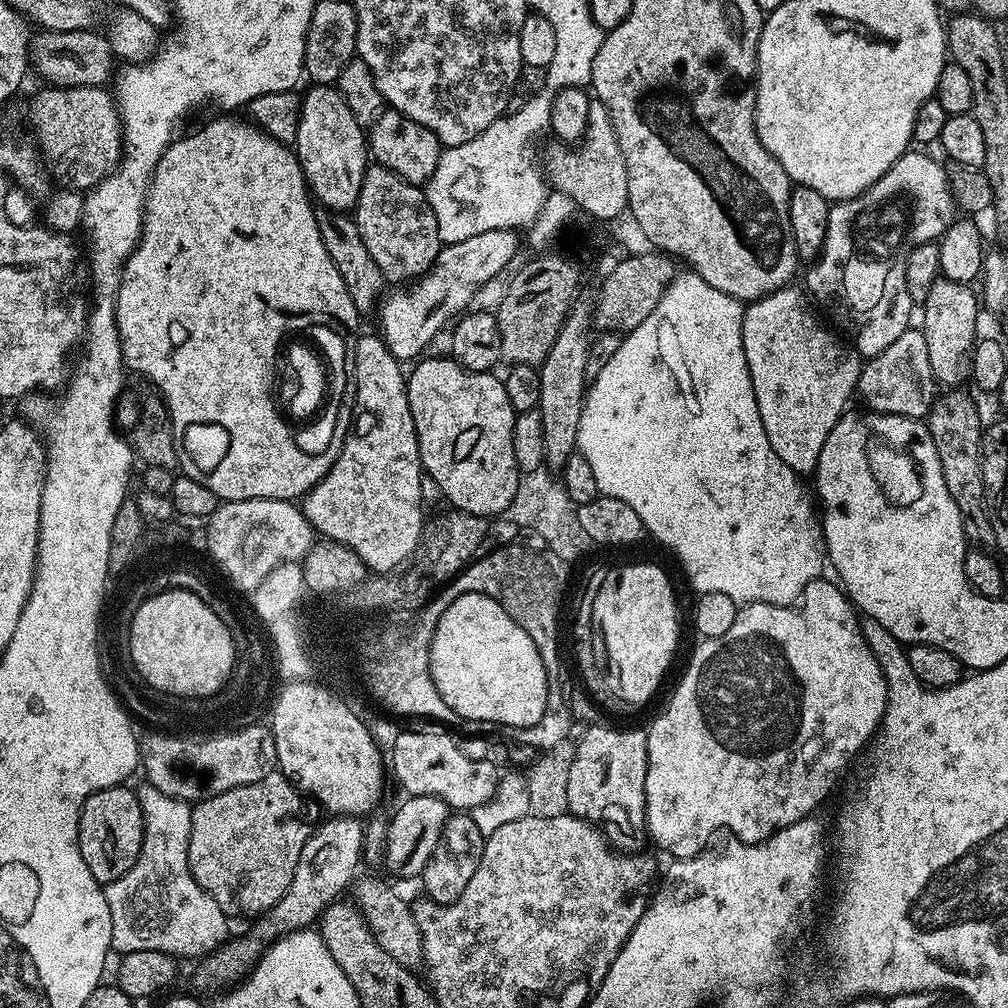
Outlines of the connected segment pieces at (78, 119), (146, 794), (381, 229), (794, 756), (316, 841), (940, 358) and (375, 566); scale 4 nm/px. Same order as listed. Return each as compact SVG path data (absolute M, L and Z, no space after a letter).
M104 86L44 88L28 108L35 143L43 159L52 163L53 174L65 180L63 183L69 189L90 190L120 165L124 154L124 129L120 127L120 112L116 109L113 93Z
M150 783L141 784L135 793L144 815L142 850L134 866L104 888L112 919L112 948L123 954L147 948L176 950L179 944L192 944L195 940L204 944L211 938L216 923L222 920L222 913L218 902L190 874L188 851L193 805L164 794Z
M375 162L369 163L366 174L362 178L362 190L358 194L358 202L356 203L354 209L354 219L356 221L356 225L358 226L358 234L362 234L362 242L366 242L366 250L370 250L370 258L374 258L374 262L378 262L378 270L382 270L384 279L388 282L412 282L412 274L410 274L410 272L404 272L404 270L396 270L396 264L394 264L394 270L392 270L392 258L390 258L390 256L392 256L392 252L390 252L388 244L392 242L392 238L394 238L398 232L394 232L394 230L390 230L390 228L422 228L422 234L424 234L424 238L426 238L426 234L430 234L430 244L432 244L432 248L434 248L434 246L442 246L440 240L436 237L438 222L434 218L434 210L430 206L430 202L428 201L425 189L423 187L411 184L410 182L406 182L398 174L394 174L394 170L383 168L380 164Z
M817 578L811 580L804 588L802 599L795 606L786 604L745 604L739 609L734 618L734 626L730 626L730 630L726 630L726 634L718 634L701 639L700 645L692 652L692 657L688 660L688 669L680 676L680 681L676 684L676 689L672 692L672 697L668 700L668 705L661 710L656 716L656 721L652 725L647 725L648 733L648 765L646 766L646 780L644 790L646 792L646 810L644 811L644 827L646 836L649 841L653 840L658 847L664 852L669 852L669 857L685 860L691 856L697 856L700 852L705 851L709 847L708 839L715 834L719 828L725 828L730 835L742 844L759 844L761 840L765 840L768 836L773 836L779 828L790 826L794 822L804 820L808 816L813 815L817 810L816 807L827 798L832 792L832 787L836 784L836 779L844 772L844 767L859 754L864 748L864 743L871 741L877 735L878 729L884 718L884 711L888 708L888 694L890 691L890 680L886 675L884 677L884 668L880 665L881 657L873 652L871 646L868 645L867 635L862 631L861 621L856 621L858 617L857 609L854 607L851 600L848 599L843 587L839 583L824 580L825 578Z
M333 815L320 829L309 835L306 846L298 858L294 878L274 907L269 908L255 921L252 936L256 940L271 942L286 932L296 932L299 928L315 925L321 912L341 895L344 887L357 879L356 867L362 864L365 825L357 817Z
M938 278L930 286L930 294L926 294L922 311L924 324L922 331L926 338L926 350L930 353L930 370L932 379L937 385L945 384L945 389L952 390L955 384L967 381L970 376L970 361L972 350L978 339L976 323L980 320L982 304L972 293L973 289L966 284L953 280Z
M357 335L355 344L351 345L350 348L352 353L352 377L356 380L356 410L352 421L352 430L345 438L344 445L334 462L334 466L330 466L330 470L326 475L303 497L302 511L304 517L312 523L313 529L319 535L320 532L324 535L321 537L338 544L345 544L347 548L354 550L354 554L358 554L358 558L362 558L365 569L369 573L383 574L385 572L397 571L411 557L414 549L420 544L420 535L426 523L426 515L424 516L424 488L420 485L422 465L420 463L420 451L418 450L418 438L414 430L414 418L410 414L405 369L400 369L403 368L401 361L397 360L394 354L390 354L390 350L384 345L383 339L379 335L364 335Z

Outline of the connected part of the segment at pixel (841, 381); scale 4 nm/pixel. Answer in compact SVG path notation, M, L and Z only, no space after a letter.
M785 286L774 290L770 294L751 301L745 307L744 317L742 318L742 350L746 354L746 366L750 366L750 382L754 382L754 398L758 398L758 414L762 414L762 426L766 430L766 438L770 438L770 446L774 446L774 454L778 454L778 458L782 458L782 462L786 462L786 466L790 466L790 470L794 470L797 474L805 474L804 472L812 474L816 471L818 454L822 454L822 446L826 446L826 438L830 438L830 430L834 430L834 426L849 407L848 399L854 396L854 393L857 391L860 382L862 358L858 355L855 348L845 343L827 323L824 325L812 313L813 305L810 303L805 289L803 287L792 287Z

